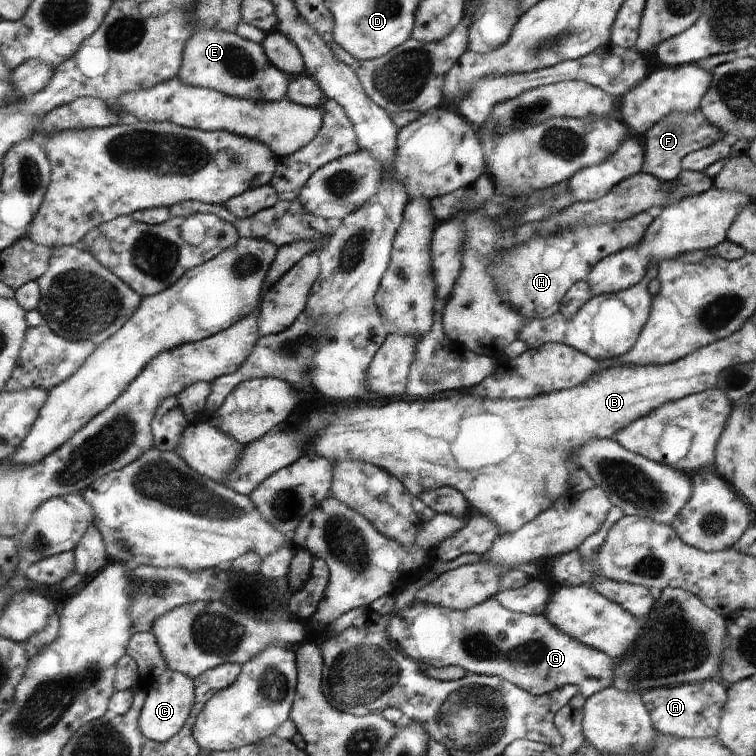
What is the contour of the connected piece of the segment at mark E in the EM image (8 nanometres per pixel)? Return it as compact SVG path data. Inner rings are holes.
M198 30L191 34L178 76L188 86L217 90L252 102L282 101L290 86L290 76L270 61L261 44L221 30Z

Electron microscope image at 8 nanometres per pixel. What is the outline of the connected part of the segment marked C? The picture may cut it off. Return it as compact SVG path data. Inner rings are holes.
M167 669L158 681L147 687L148 694L139 716L140 730L143 731L143 737L146 740L159 743L168 742L172 736L180 732L186 719L190 716L195 701L194 679L175 670Z

